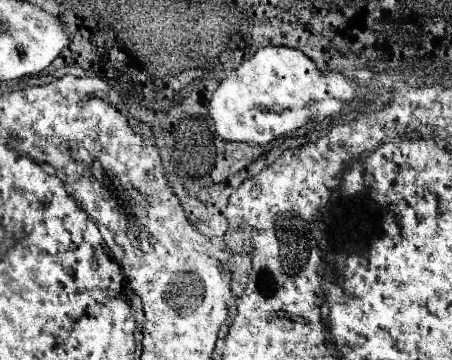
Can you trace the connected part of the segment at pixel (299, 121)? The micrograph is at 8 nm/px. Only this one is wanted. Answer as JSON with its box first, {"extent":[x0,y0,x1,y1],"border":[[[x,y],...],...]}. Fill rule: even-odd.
{"extent":[208,46,356,144],"border":[[[266,46],[256,50],[256,54],[242,62],[236,70],[228,74],[214,92],[212,100],[208,102],[208,114],[214,122],[216,134],[226,142],[256,142],[268,144],[278,136],[286,136],[310,120],[324,120],[344,108],[344,102],[356,96],[356,84],[338,72],[320,72],[316,64],[302,54],[300,50],[292,50],[286,46]]]}

